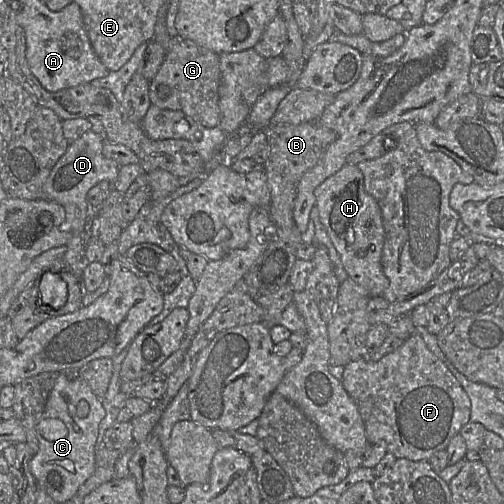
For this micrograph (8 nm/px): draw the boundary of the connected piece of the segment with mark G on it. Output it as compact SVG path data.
M179 34L171 37L165 59L149 84L151 104L160 109L182 111L197 123L213 128L219 125L219 54Z

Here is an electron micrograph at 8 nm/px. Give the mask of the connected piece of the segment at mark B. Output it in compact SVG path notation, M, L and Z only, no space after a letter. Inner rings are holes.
M309 121L298 125L278 124L268 126L265 130L268 133L270 152L263 165L271 194L269 214L276 227L276 234L263 254L242 277L253 299L258 295L274 292L289 282L297 259L295 251L303 242L302 233L293 217L298 185L302 176L319 162L329 145L337 138L335 131L322 126L318 121Z

